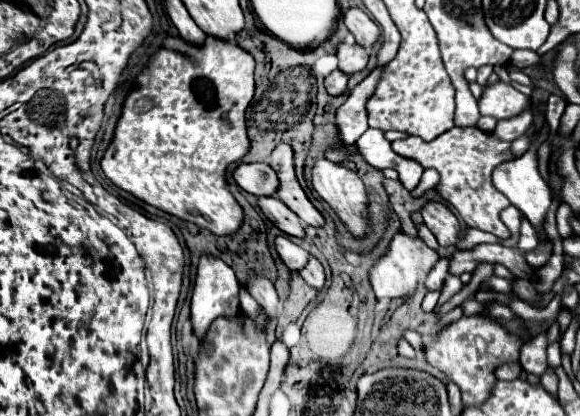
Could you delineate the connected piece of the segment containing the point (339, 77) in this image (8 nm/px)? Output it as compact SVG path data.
M333 71L331 75L327 75L325 79L325 87L327 87L327 93L333 95L333 97L339 97L347 91L347 81L349 81L349 75L345 75L343 71Z

